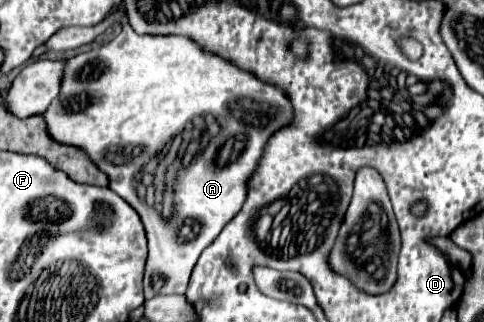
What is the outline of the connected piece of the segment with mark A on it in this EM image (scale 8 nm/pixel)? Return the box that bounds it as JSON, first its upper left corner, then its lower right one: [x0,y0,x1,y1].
[43,25,291,297]

